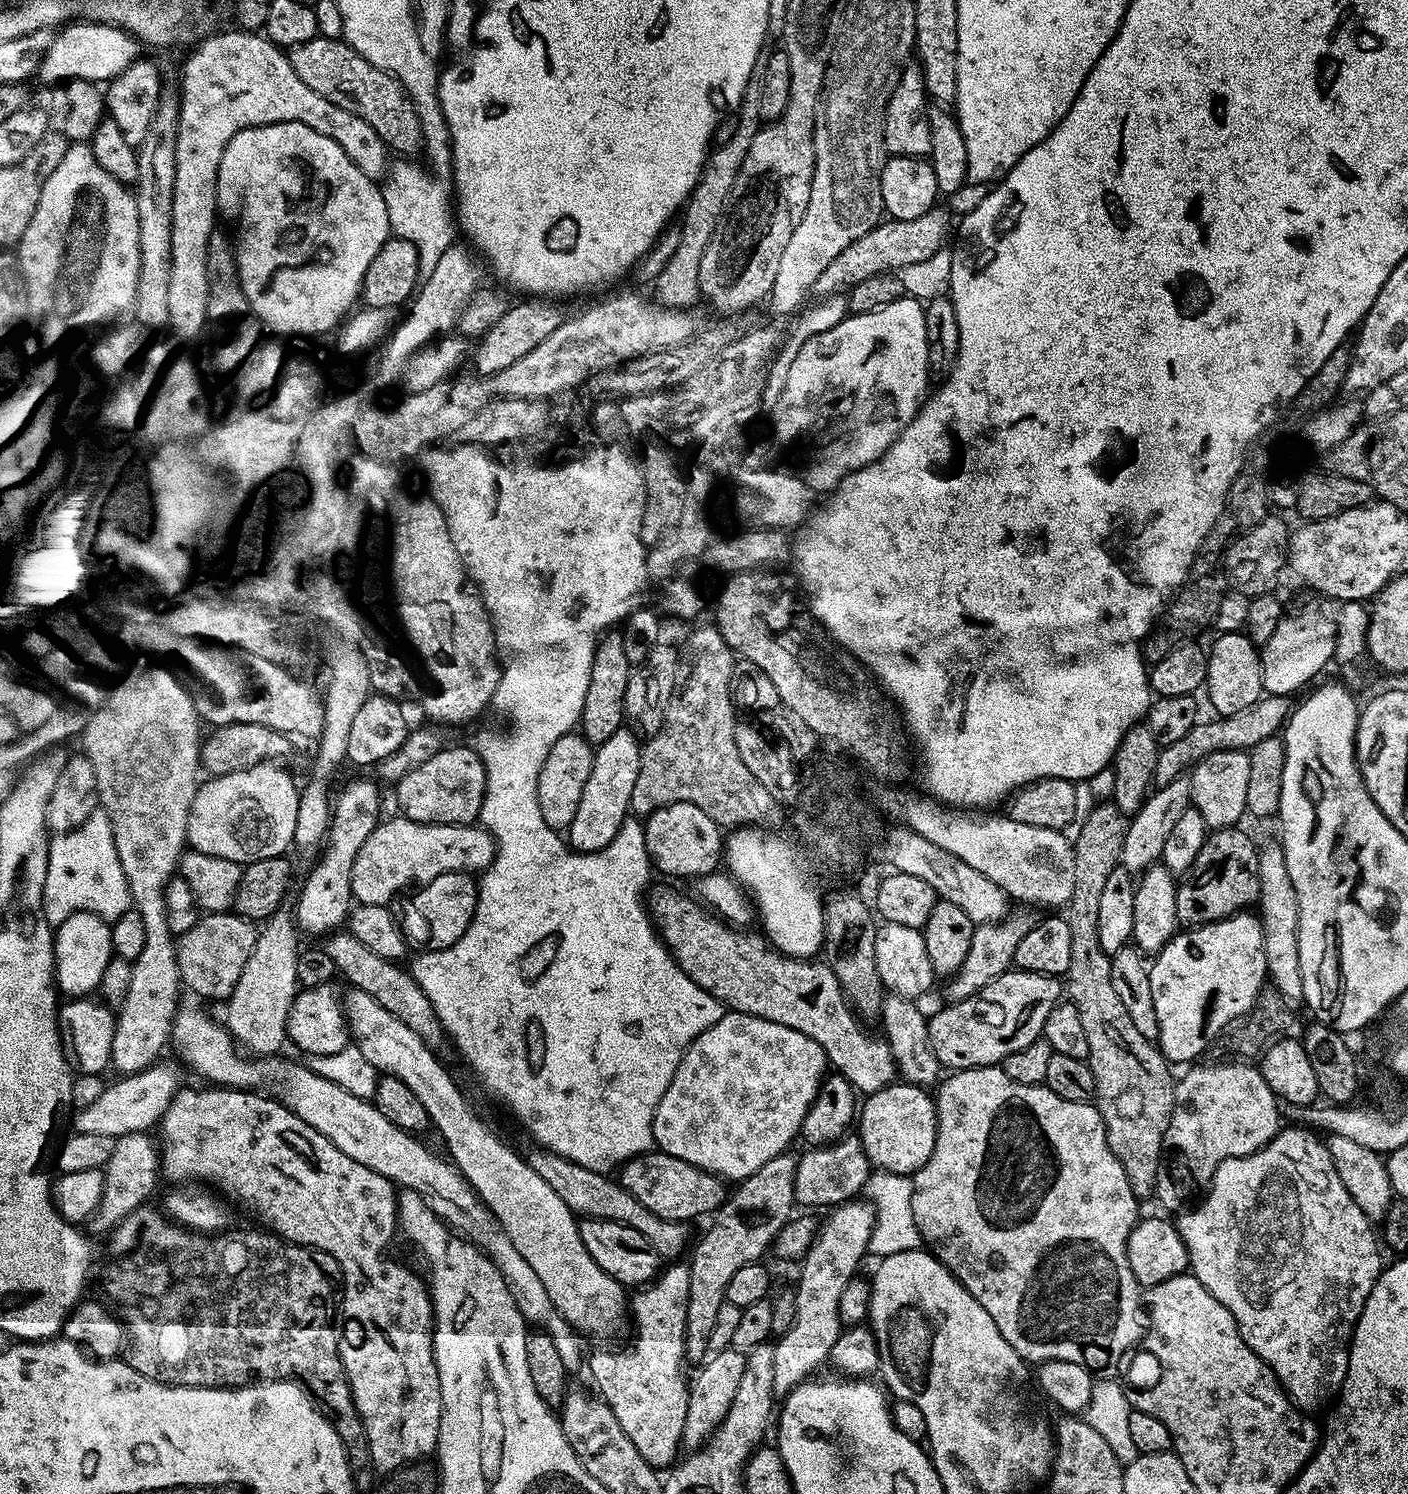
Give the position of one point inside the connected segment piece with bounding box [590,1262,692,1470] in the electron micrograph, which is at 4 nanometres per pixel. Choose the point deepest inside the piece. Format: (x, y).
(645, 1387)

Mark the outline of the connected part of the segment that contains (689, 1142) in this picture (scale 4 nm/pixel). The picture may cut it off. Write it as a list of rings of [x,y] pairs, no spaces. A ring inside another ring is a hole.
[[[729,1011],[718,1026],[688,1045],[678,1074],[674,1074],[674,1082],[670,1082],[670,1090],[662,1098],[652,1123],[656,1148],[728,1182],[749,1180],[762,1166],[785,1155],[800,1127],[805,1127],[808,1112],[821,1093],[821,1087],[816,1085],[816,1076],[824,1076],[820,1068],[827,1072],[830,1068],[827,1054],[820,1056],[822,1046],[816,1048],[818,1042],[808,1044],[810,1038],[804,1040],[805,1037],[798,1030]]]

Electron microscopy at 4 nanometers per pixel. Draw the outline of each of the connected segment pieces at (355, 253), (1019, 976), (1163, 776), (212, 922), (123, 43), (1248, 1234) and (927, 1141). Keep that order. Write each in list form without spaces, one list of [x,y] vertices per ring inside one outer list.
[[[267,124],[264,128],[247,128],[244,132],[239,132],[230,142],[230,146],[226,146],[226,154],[222,154],[216,203],[219,211],[236,220],[237,226],[240,227],[240,237],[236,240],[237,274],[235,275],[238,277],[238,286],[244,292],[249,305],[260,304],[259,323],[277,337],[319,338],[335,333],[357,307],[355,304],[356,300],[358,304],[362,296],[366,270],[370,268],[370,262],[378,258],[378,250],[382,250],[382,246],[386,246],[386,242],[392,236],[381,185],[366,178],[362,170],[358,170],[358,166],[354,166],[352,159],[342,150],[342,146],[338,146],[338,142],[325,136],[318,136],[314,130],[310,130],[310,126],[301,124]]]
[[[1009,970],[976,996],[932,1016],[928,1021],[929,1042],[945,1069],[968,1072],[971,1068],[994,1068],[1038,1043],[1050,1014],[1061,1003],[1062,984],[1057,977]]]
[[[1269,695],[1261,697],[1258,703],[1247,710],[1242,710],[1241,713],[1218,718],[1208,724],[1197,723],[1194,730],[1186,734],[1181,742],[1176,742],[1174,746],[1165,748],[1159,753],[1154,776],[1155,787],[1164,788],[1179,781],[1185,771],[1186,774],[1212,753],[1251,751],[1259,742],[1268,741],[1272,736],[1277,735],[1287,723],[1291,712],[1292,702],[1289,697]]]
[[[218,912],[203,917],[184,937],[175,941],[177,970],[185,989],[197,992],[206,1000],[228,1002],[256,948],[258,928],[239,914]]]
[[[76,22],[65,27],[55,37],[52,48],[44,56],[39,68],[39,79],[49,80],[52,86],[69,80],[90,80],[93,82],[111,82],[130,65],[141,59],[140,41],[120,28],[87,22]]]
[[[1285,1127],[1280,1135],[1274,1137],[1267,1146],[1260,1152],[1255,1152],[1253,1156],[1247,1156],[1241,1160],[1227,1160],[1218,1166],[1214,1174],[1212,1183],[1207,1189],[1208,1197],[1204,1200],[1204,1205],[1197,1212],[1185,1211],[1176,1222],[1176,1227],[1185,1243],[1189,1254],[1190,1272],[1206,1286],[1206,1290],[1230,1314],[1234,1314],[1237,1326],[1240,1327],[1242,1338],[1262,1362],[1274,1370],[1274,1374],[1280,1380],[1284,1391],[1292,1397],[1293,1404],[1297,1408],[1308,1414],[1316,1414],[1323,1404],[1328,1404],[1339,1397],[1341,1390],[1344,1389],[1344,1383],[1348,1377],[1348,1353],[1352,1338],[1356,1334],[1356,1323],[1362,1318],[1366,1310],[1366,1302],[1370,1294],[1374,1294],[1374,1286],[1380,1281],[1380,1273],[1386,1267],[1386,1261],[1380,1257],[1381,1241],[1376,1241],[1376,1234],[1373,1230],[1374,1224],[1365,1219],[1362,1210],[1356,1208],[1354,1199],[1350,1194],[1343,1190],[1332,1192],[1334,1186],[1333,1164],[1329,1159],[1328,1145],[1315,1131],[1307,1127]]]
[[[897,1082],[873,1093],[858,1112],[858,1137],[873,1169],[915,1177],[930,1162],[938,1138],[936,1101],[923,1087]]]

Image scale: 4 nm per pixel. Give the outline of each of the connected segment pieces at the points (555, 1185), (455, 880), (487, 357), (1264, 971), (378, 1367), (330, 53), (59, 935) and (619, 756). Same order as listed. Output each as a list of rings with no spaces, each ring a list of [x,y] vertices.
[[[535,1151],[527,1153],[528,1165],[536,1171],[538,1178],[542,1178],[542,1182],[546,1182],[546,1186],[550,1186],[550,1190],[554,1190],[554,1194],[558,1194],[558,1198],[562,1198],[562,1202],[566,1202],[566,1206],[570,1206],[570,1210],[575,1212],[577,1217],[609,1220],[622,1226],[630,1226],[630,1230],[638,1230],[638,1234],[642,1234],[642,1238],[650,1242],[650,1246],[658,1253],[661,1261],[674,1262],[681,1257],[679,1255],[686,1248],[690,1230],[688,1224],[675,1224],[658,1218],[658,1214],[646,1210],[646,1206],[642,1206],[642,1202],[638,1202],[634,1194],[627,1192],[623,1184],[607,1175],[586,1170],[565,1156],[557,1156],[555,1152]]]
[[[455,872],[454,874],[442,874],[440,878],[427,881],[419,889],[417,896],[412,896],[404,904],[404,922],[402,921],[402,931],[407,943],[421,953],[441,952],[450,950],[465,936],[474,922],[476,907],[480,904],[480,889],[473,877],[466,872]]]
[[[533,297],[529,301],[513,305],[511,312],[479,339],[479,346],[477,350],[475,347],[472,356],[472,363],[474,362],[479,377],[491,378],[507,371],[510,366],[526,358],[530,351],[537,349],[546,338],[550,338],[568,319],[568,313],[558,305],[561,303],[549,297]]]
[[[1252,914],[1181,931],[1155,957],[1148,976],[1160,1031],[1158,1047],[1170,1065],[1196,1062],[1191,1060],[1198,1059],[1257,1005],[1269,979],[1267,950],[1261,917],[1248,915]]]
[[[185,1087],[176,1093],[172,1104],[163,1118],[164,1144],[162,1140],[162,1172],[165,1177],[172,1180],[205,1180],[216,1188],[221,1188],[232,1200],[241,1200],[248,1208],[253,1208],[267,1227],[275,1235],[281,1236],[283,1240],[289,1240],[291,1244],[301,1244],[307,1248],[317,1248],[326,1254],[330,1254],[338,1262],[342,1273],[342,1336],[347,1342],[341,1343],[340,1357],[344,1363],[344,1369],[348,1375],[348,1381],[354,1394],[354,1402],[364,1419],[366,1434],[370,1438],[370,1454],[374,1458],[374,1469],[377,1473],[395,1474],[417,1462],[424,1462],[427,1456],[435,1457],[440,1447],[440,1427],[442,1426],[442,1382],[438,1378],[436,1366],[436,1351],[432,1345],[434,1335],[434,1313],[432,1310],[432,1297],[429,1289],[422,1283],[421,1277],[395,1264],[388,1257],[388,1247],[392,1239],[398,1236],[398,1188],[392,1181],[384,1176],[379,1176],[374,1170],[354,1162],[338,1146],[334,1146],[318,1130],[314,1130],[302,1118],[298,1118],[279,1099],[267,1100],[264,1096],[256,1096],[255,1091],[237,1090],[210,1090],[214,1092],[195,1092],[194,1089]]]
[[[317,38],[314,42],[302,44],[291,49],[290,59],[298,78],[302,78],[302,82],[306,82],[306,86],[310,86],[314,94],[322,94],[322,98],[334,102],[334,106],[342,106],[342,110],[365,120],[383,138],[393,153],[401,152],[404,155],[401,157],[404,158],[416,158],[412,156],[418,155],[419,152],[421,155],[425,143],[424,131],[420,125],[420,113],[417,112],[416,105],[412,103],[412,97],[405,90],[402,81],[366,62],[362,54],[358,54],[340,38]]]
[[[75,912],[55,933],[56,982],[61,993],[68,998],[88,998],[101,987],[107,967],[113,962],[112,931],[110,924],[99,920],[91,912]]]
[[[626,728],[620,729],[618,734],[614,734],[610,741],[599,745],[599,748],[595,751],[594,768],[592,768],[588,782],[586,782],[586,789],[584,789],[582,794],[582,802],[578,806],[578,814],[575,815],[575,820],[568,829],[573,844],[582,846],[581,851],[585,855],[599,855],[610,847],[631,811],[633,794],[637,788],[638,774],[641,770],[643,751],[641,743],[637,742],[635,736],[628,731],[629,729]]]

